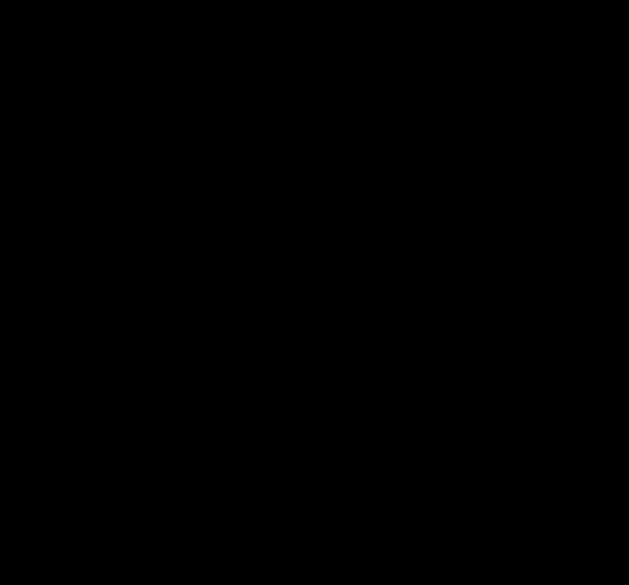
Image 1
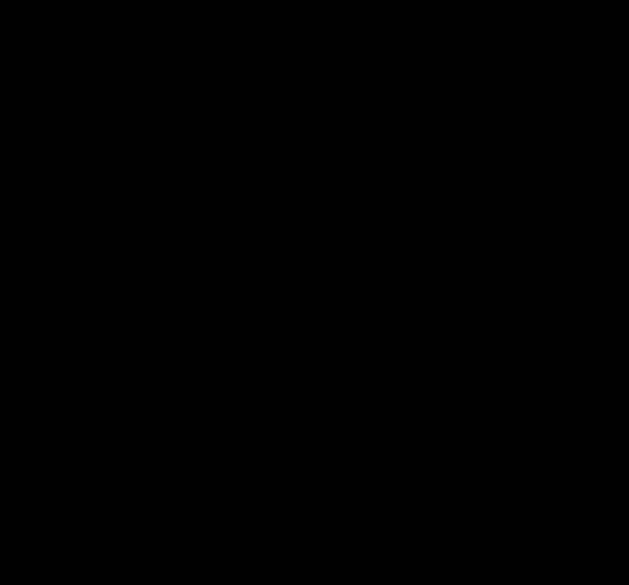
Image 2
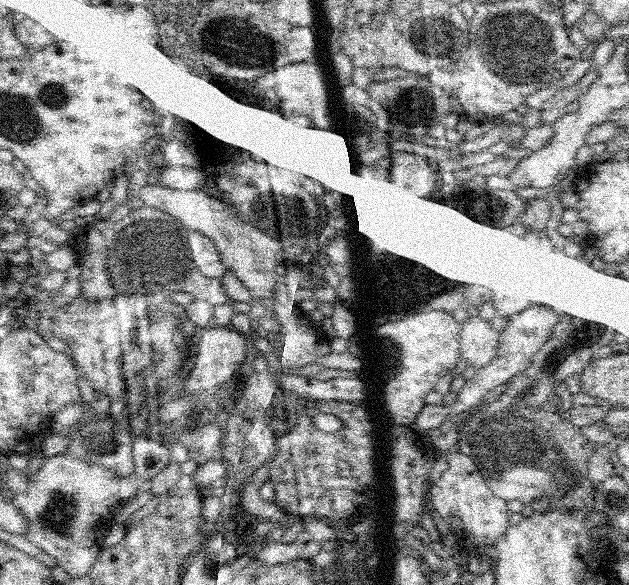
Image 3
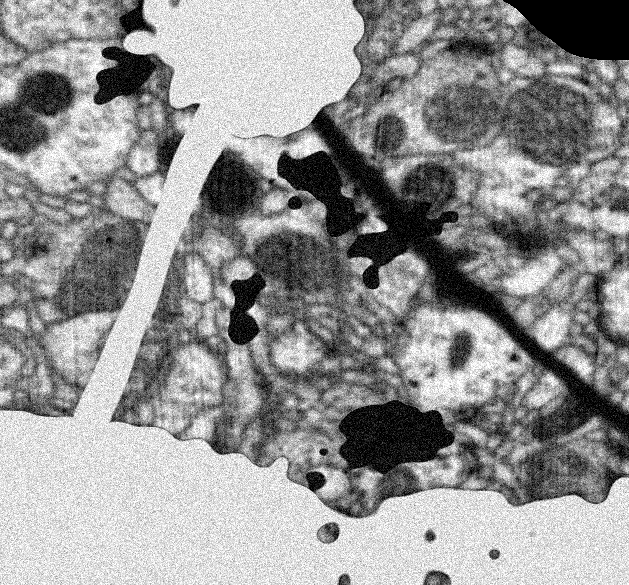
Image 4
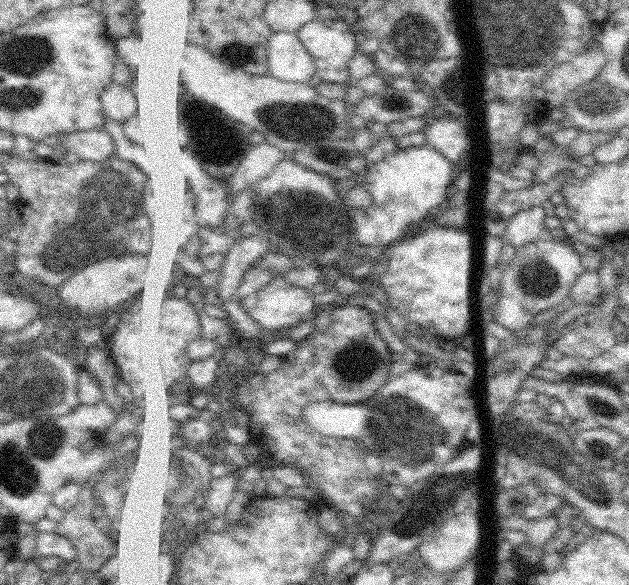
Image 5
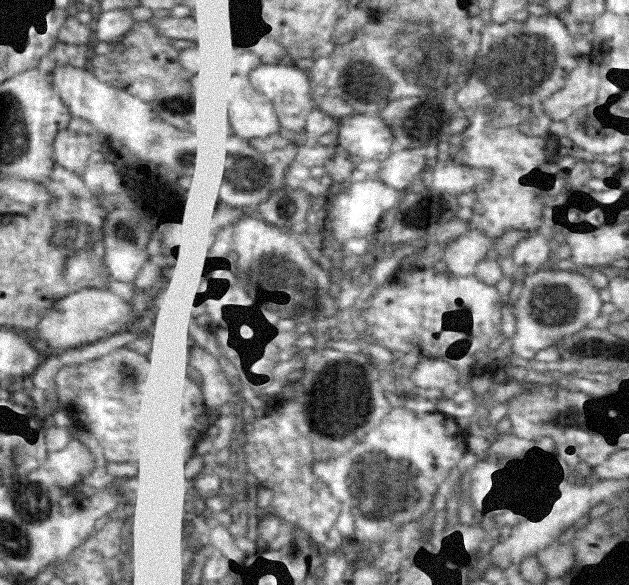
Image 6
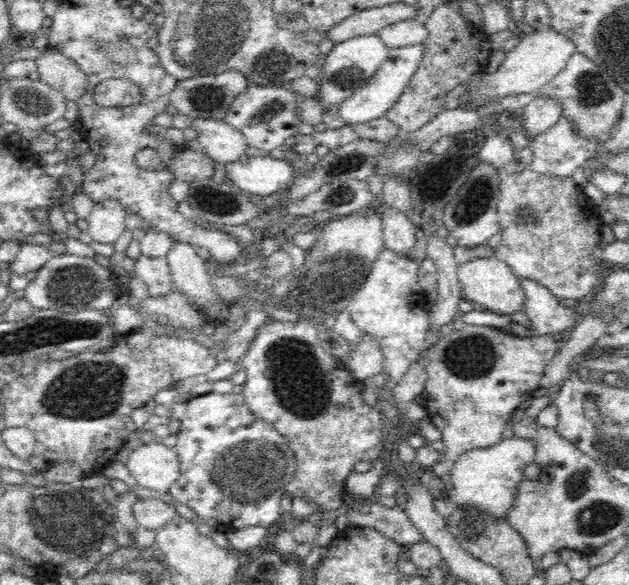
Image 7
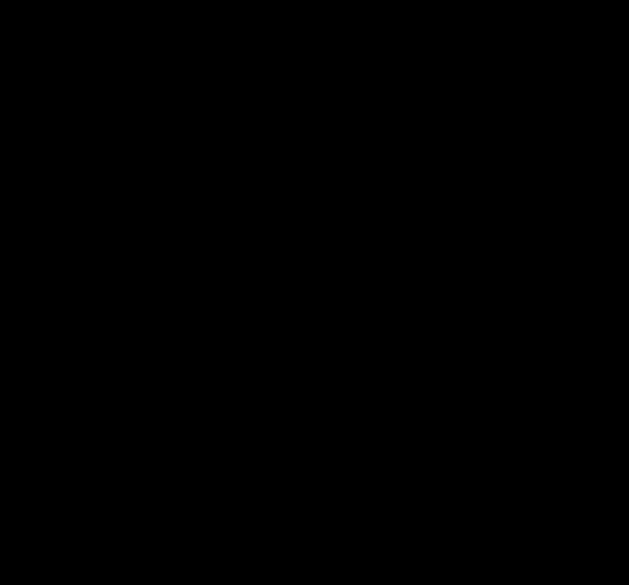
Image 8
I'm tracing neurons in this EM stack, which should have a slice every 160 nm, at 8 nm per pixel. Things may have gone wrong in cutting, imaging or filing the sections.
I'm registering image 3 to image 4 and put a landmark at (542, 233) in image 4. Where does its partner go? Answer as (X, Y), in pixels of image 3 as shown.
(515, 148)

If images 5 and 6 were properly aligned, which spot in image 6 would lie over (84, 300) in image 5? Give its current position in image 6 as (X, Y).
(46, 353)

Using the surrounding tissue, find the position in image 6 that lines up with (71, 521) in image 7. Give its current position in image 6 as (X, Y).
(565, 539)

